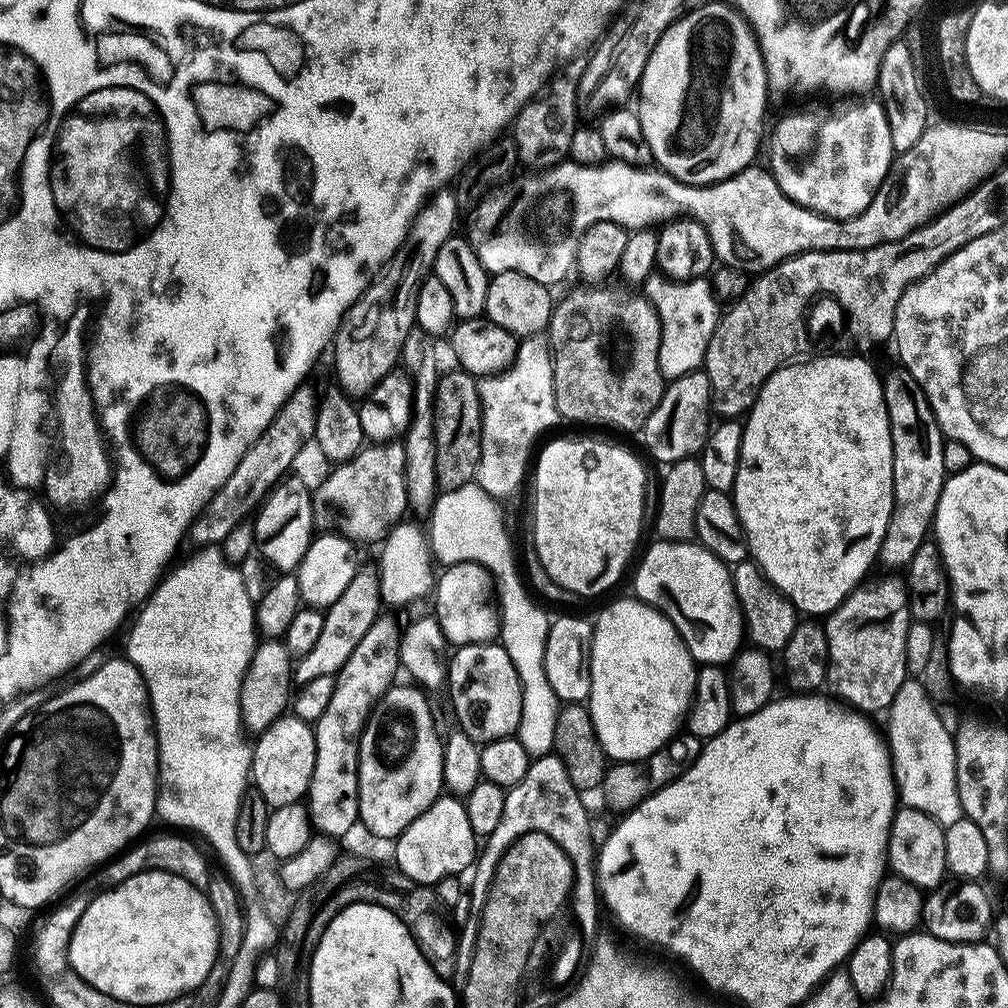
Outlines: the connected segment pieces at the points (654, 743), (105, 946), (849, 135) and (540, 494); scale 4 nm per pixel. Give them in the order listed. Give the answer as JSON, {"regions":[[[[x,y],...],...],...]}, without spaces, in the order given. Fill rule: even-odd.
{"regions":[[[[635,598],[616,600],[594,616],[590,694],[586,707],[592,715],[596,737],[604,747],[605,757],[612,762],[644,760],[673,739],[692,707],[697,671],[698,665],[678,630],[652,605]]],[[[151,871],[136,873],[132,877],[126,878],[120,884],[105,887],[103,890],[105,892],[99,893],[97,891],[93,895],[91,902],[86,906],[86,910],[78,918],[78,926],[72,931],[72,937],[70,938],[67,965],[78,973],[90,986],[96,988],[96,990],[110,995],[111,998],[121,999],[122,1002],[130,1003],[133,1006],[139,1006],[139,1004],[157,1006],[167,1000],[174,1000],[185,994],[195,993],[202,986],[207,975],[210,974],[210,970],[215,965],[218,953],[222,948],[216,914],[207,895],[182,877],[176,877],[174,874],[168,872]]],[[[868,99],[860,102],[865,104],[860,104],[857,108],[846,109],[841,116],[832,116],[829,120],[822,121],[817,128],[808,116],[788,116],[777,126],[776,133],[772,136],[772,153],[768,160],[772,163],[772,177],[778,182],[782,194],[786,194],[795,204],[801,204],[804,208],[821,212],[835,220],[856,216],[866,210],[866,206],[870,206],[874,194],[892,168],[894,153],[884,108],[879,99]]],[[[552,440],[544,449],[542,448],[539,449],[539,452],[541,451],[540,457],[538,457],[538,452],[534,460],[534,472],[536,468],[536,513],[532,516],[531,543],[536,545],[538,558],[546,570],[546,574],[550,574],[550,578],[554,578],[554,582],[558,582],[558,586],[565,588],[573,597],[600,596],[607,588],[612,588],[619,582],[620,575],[623,574],[624,567],[627,566],[628,559],[631,558],[632,551],[635,550],[636,543],[640,540],[640,527],[643,526],[644,515],[646,515],[644,464],[630,449],[623,448],[620,444],[607,444],[604,440]]]]}

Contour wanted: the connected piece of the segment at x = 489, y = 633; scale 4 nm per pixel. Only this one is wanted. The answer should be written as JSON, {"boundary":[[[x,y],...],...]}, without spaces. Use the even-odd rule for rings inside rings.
{"boundary":[[[471,562],[449,564],[443,571],[434,585],[434,617],[444,631],[445,641],[452,646],[495,641],[500,630],[500,614],[491,574],[482,565]]]}

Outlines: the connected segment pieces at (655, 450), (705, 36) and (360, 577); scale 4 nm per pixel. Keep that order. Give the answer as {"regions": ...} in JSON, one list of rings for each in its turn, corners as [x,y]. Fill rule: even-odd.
{"regions":[[[[703,370],[688,372],[679,376],[665,387],[658,406],[644,423],[642,437],[648,452],[661,466],[676,464],[680,460],[699,457],[708,440],[710,423],[708,416],[712,412],[712,387]]],[[[706,2],[701,8],[696,8],[693,12],[688,12],[679,20],[674,21],[664,31],[644,67],[644,73],[638,85],[638,100],[639,96],[638,115],[642,122],[644,141],[652,151],[651,159],[657,160],[660,163],[657,165],[676,180],[680,180],[684,184],[717,184],[720,180],[738,174],[755,161],[752,159],[755,158],[756,151],[760,148],[760,135],[764,132],[764,111],[768,108],[768,96],[770,97],[768,75],[764,70],[764,59],[760,54],[756,36],[753,35],[752,29],[744,21],[744,17],[732,7],[731,3],[712,4],[712,2]]],[[[361,567],[350,578],[350,586],[342,590],[342,598],[334,602],[324,612],[322,622],[322,635],[318,637],[318,642],[310,654],[299,657],[294,664],[294,676],[301,685],[310,682],[314,678],[323,676],[335,677],[341,666],[354,654],[354,646],[366,638],[366,630],[374,626],[376,617],[381,615],[382,601],[380,597],[380,573],[375,567]]]]}

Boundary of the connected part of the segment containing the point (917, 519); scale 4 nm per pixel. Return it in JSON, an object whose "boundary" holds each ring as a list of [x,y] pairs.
{"boundary":[[[895,366],[882,376],[884,401],[890,418],[892,457],[894,458],[894,502],[890,522],[886,526],[886,538],[882,538],[879,563],[882,565],[906,566],[914,558],[918,546],[930,536],[932,522],[938,510],[938,498],[944,489],[944,444],[946,437],[941,432],[932,413],[930,402],[903,366]]]}

